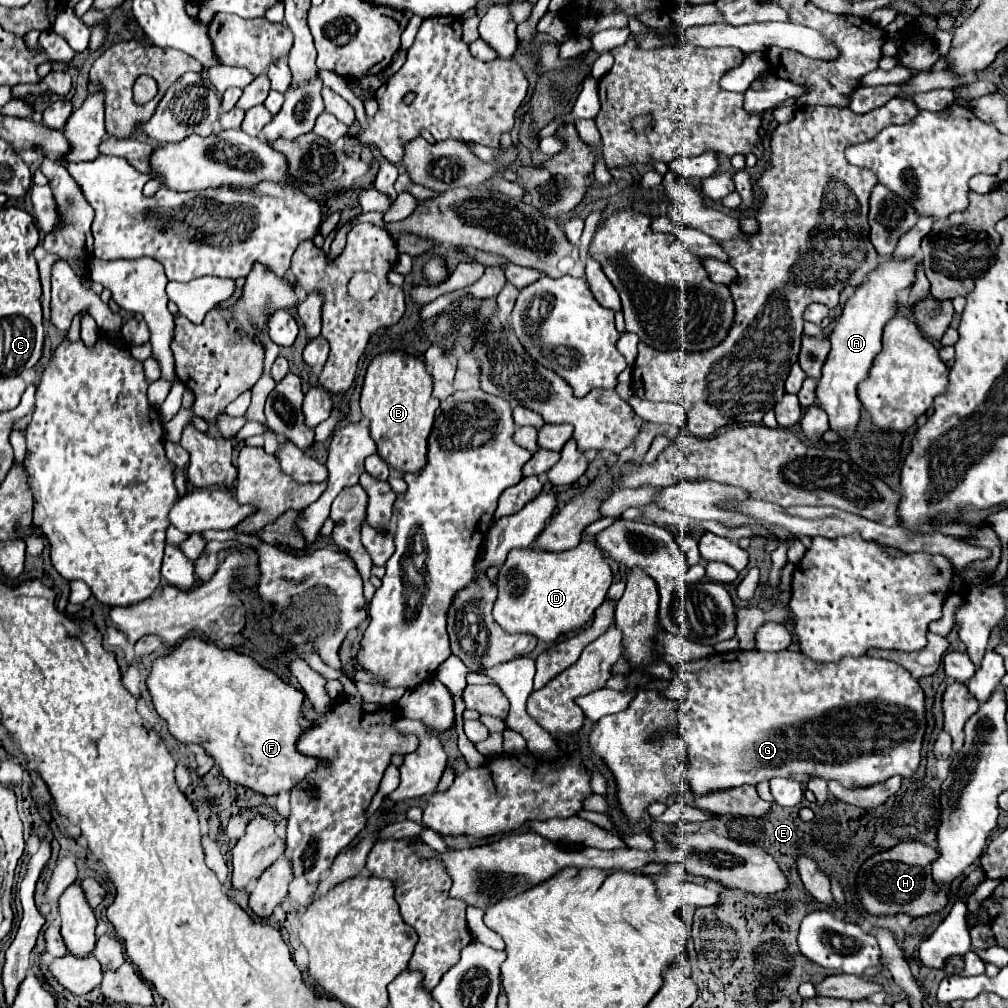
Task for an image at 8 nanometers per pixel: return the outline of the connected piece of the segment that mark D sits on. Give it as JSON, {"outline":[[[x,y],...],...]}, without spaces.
{"outline":[[[581,542],[567,552],[537,550],[535,546],[511,550],[497,574],[499,596],[493,608],[495,622],[511,634],[533,634],[539,642],[549,644],[569,630],[583,628],[603,604],[611,584],[611,566],[593,542]]]}

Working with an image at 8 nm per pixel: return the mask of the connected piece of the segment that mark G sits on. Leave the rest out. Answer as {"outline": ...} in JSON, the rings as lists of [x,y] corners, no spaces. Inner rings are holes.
{"outline":[[[737,650],[689,660],[673,666],[675,678],[661,692],[679,702],[675,736],[687,744],[685,788],[705,796],[771,778],[793,778],[807,784],[813,776],[837,780],[845,788],[867,788],[891,776],[909,778],[921,764],[921,744],[927,728],[925,694],[919,682],[891,660],[871,656],[839,662],[813,662],[801,652]]]}

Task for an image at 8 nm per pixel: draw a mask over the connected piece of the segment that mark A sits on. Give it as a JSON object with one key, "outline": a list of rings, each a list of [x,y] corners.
{"outline":[[[911,256],[911,258],[889,258],[889,260],[879,262],[879,266],[865,276],[865,280],[855,288],[853,296],[845,302],[843,312],[841,312],[841,316],[839,316],[839,320],[837,320],[837,324],[835,324],[831,336],[829,336],[831,352],[829,352],[829,356],[825,360],[823,376],[821,376],[819,386],[817,386],[817,404],[821,404],[823,410],[827,412],[831,430],[837,430],[845,440],[855,434],[855,428],[857,428],[857,422],[859,422],[859,416],[861,416],[861,402],[857,398],[857,384],[867,378],[869,368],[873,364],[873,358],[881,350],[881,332],[883,332],[883,326],[887,324],[889,318],[895,316],[895,312],[899,308],[897,294],[901,290],[913,286],[915,272],[917,272],[917,266],[919,264],[921,264],[921,258],[919,256]]]}

